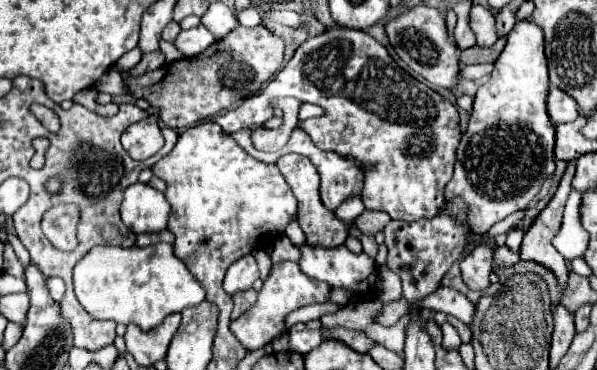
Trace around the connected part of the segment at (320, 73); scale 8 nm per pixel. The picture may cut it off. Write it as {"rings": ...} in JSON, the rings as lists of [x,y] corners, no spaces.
{"rings":[[[342,27],[326,29],[308,37],[294,53],[294,57],[282,67],[282,71],[268,83],[268,87],[246,99],[240,107],[220,115],[216,123],[226,133],[236,133],[238,129],[250,125],[262,125],[272,117],[272,99],[290,95],[298,101],[314,103],[324,109],[324,115],[300,121],[302,128],[316,147],[324,151],[334,151],[342,157],[352,157],[366,169],[362,201],[366,209],[384,211],[390,219],[416,221],[432,219],[444,209],[444,187],[452,179],[452,169],[456,161],[456,145],[460,139],[458,127],[458,109],[448,99],[438,95],[434,89],[422,85],[410,77],[386,51],[382,43],[362,31],[346,31]]]}

